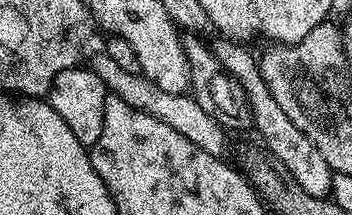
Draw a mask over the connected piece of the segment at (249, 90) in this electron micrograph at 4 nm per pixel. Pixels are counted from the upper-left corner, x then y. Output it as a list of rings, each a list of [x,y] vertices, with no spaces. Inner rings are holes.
[[[226,37],[216,38],[216,42],[212,42],[211,48],[214,56],[217,57],[217,61],[221,63],[231,76],[238,81],[242,88],[246,91],[246,96],[249,97],[250,108],[253,109],[254,115],[254,130],[258,132],[261,139],[260,142],[264,145],[266,150],[269,150],[283,165],[289,170],[297,180],[297,185],[301,189],[305,190],[305,193],[312,194],[313,197],[328,198],[332,189],[332,177],[334,175],[328,162],[325,161],[325,157],[321,156],[321,151],[317,149],[313,141],[309,141],[309,137],[305,136],[300,129],[289,119],[284,112],[282,112],[281,105],[277,104],[277,101],[273,100],[273,95],[269,93],[268,86],[265,85],[264,77],[259,71],[258,60],[256,56],[245,47],[244,44],[231,40]]]

